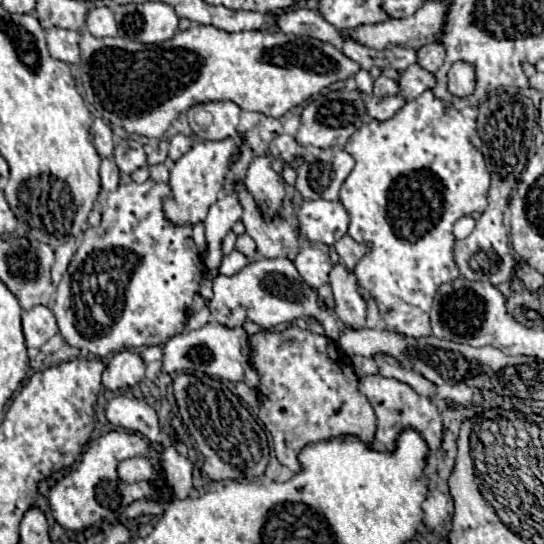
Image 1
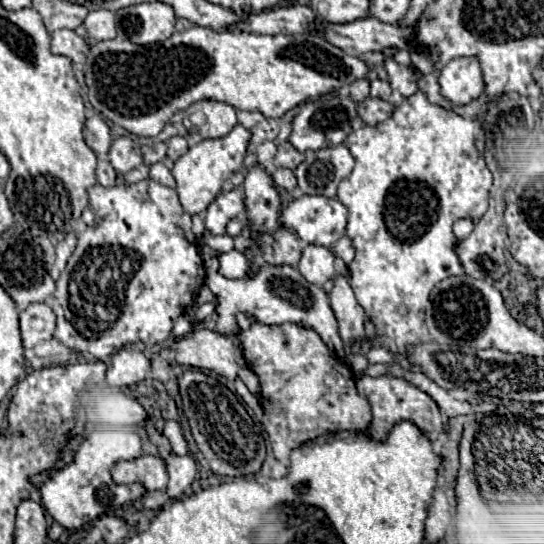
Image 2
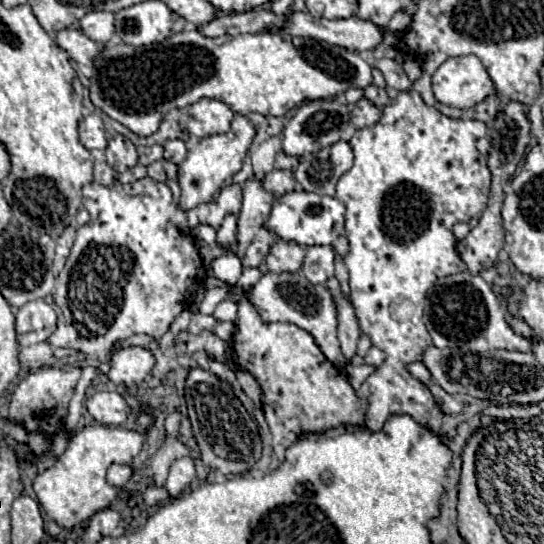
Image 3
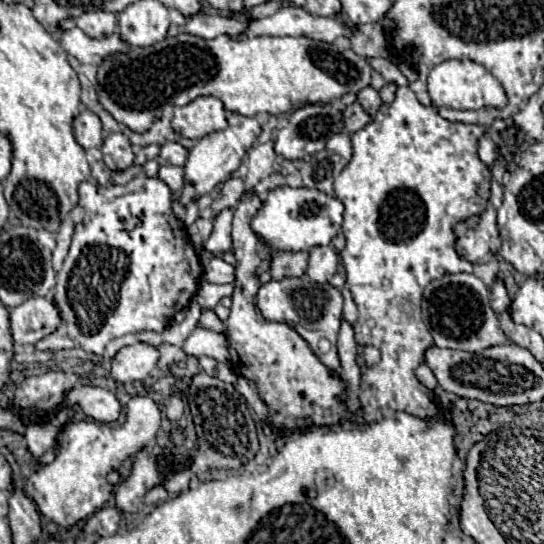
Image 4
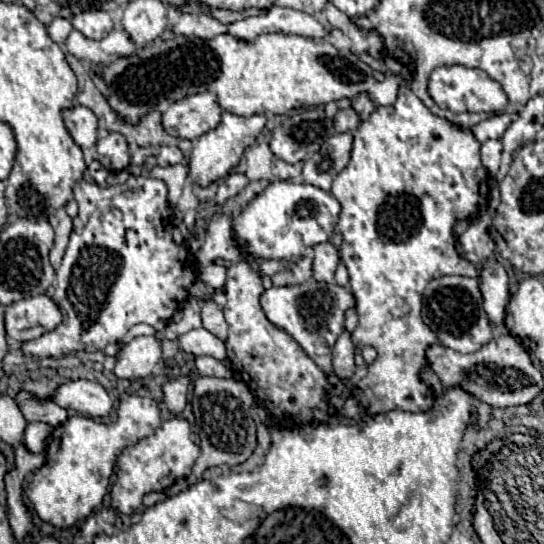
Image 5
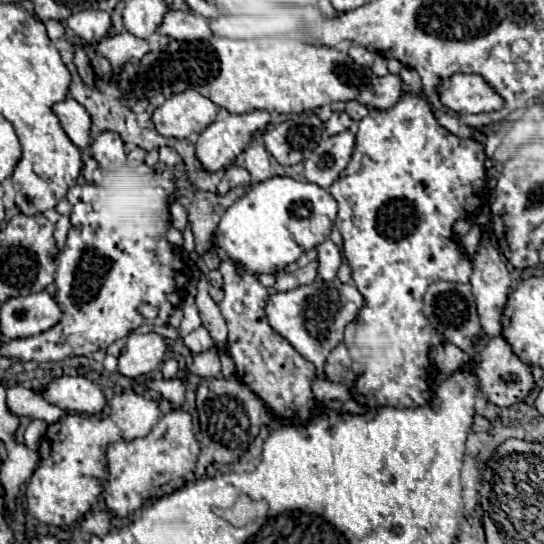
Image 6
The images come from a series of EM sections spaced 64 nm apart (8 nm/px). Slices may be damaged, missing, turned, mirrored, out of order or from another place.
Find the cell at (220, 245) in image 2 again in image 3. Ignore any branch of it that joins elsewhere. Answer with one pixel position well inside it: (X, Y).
(205, 233)

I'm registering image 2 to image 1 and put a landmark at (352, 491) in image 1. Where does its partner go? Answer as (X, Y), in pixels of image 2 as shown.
(352, 491)

